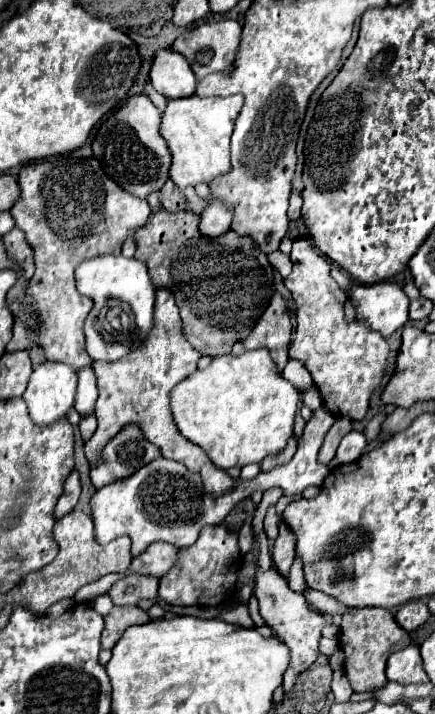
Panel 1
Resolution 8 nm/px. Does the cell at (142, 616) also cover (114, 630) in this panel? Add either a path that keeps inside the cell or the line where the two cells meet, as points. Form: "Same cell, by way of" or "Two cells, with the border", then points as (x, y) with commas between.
Same cell, by way of (115, 629)

